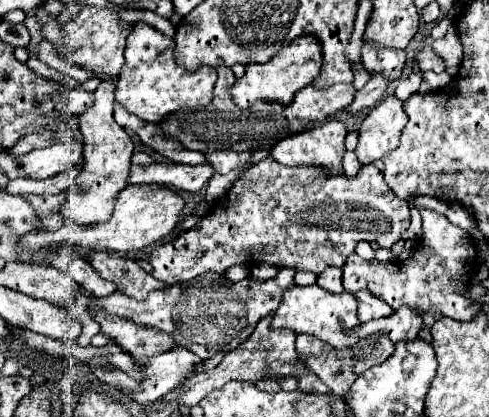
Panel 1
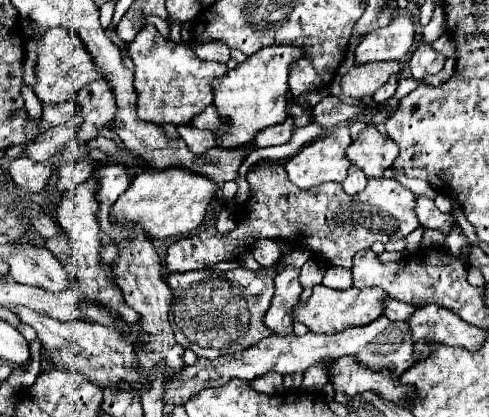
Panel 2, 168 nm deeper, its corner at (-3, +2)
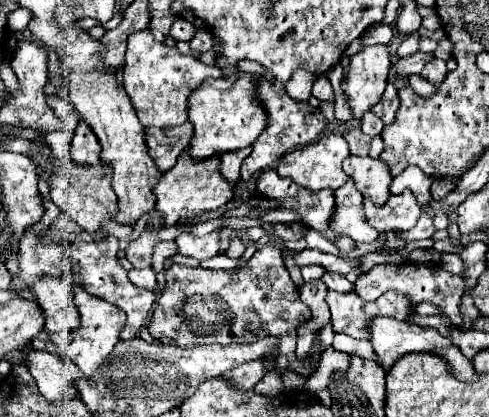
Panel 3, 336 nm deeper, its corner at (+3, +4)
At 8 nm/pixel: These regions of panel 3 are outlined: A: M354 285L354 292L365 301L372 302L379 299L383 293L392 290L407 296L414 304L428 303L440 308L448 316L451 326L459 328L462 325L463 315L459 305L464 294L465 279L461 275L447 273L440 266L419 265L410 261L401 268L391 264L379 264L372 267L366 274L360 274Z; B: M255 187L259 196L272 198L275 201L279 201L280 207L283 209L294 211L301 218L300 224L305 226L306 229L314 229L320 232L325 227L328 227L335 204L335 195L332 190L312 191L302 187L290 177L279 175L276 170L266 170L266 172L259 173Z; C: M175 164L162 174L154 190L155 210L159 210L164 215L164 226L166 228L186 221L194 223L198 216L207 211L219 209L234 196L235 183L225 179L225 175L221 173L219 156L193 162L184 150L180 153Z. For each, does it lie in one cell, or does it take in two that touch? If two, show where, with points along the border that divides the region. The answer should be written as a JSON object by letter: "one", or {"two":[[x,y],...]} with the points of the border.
{"A":"one","B":"one","C":"one"}

